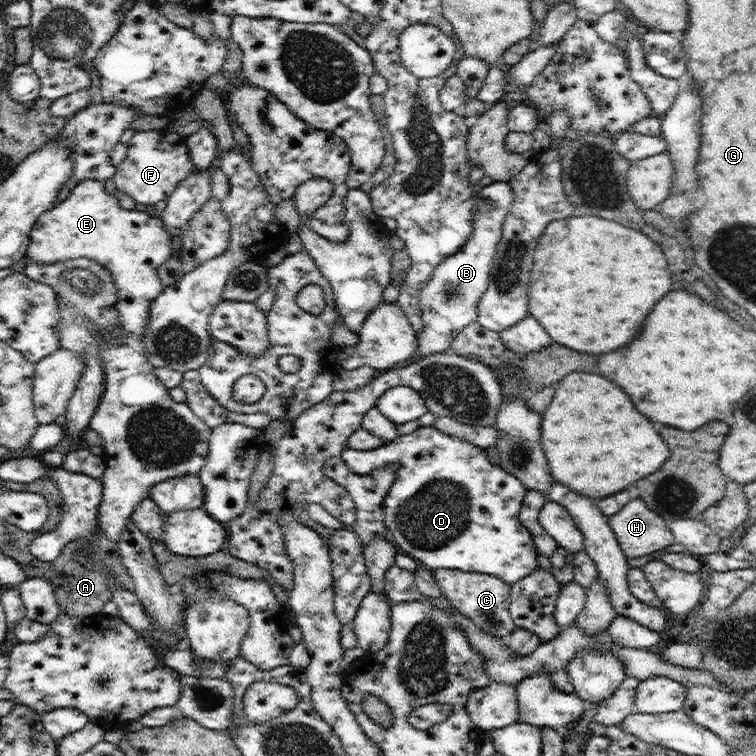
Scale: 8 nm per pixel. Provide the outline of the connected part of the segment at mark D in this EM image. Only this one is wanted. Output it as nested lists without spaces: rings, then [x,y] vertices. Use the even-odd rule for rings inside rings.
[[[418,426],[414,432],[398,435],[392,442],[378,448],[356,450],[346,447],[341,457],[357,474],[372,473],[373,470],[384,470],[390,464],[398,464],[383,504],[386,528],[397,548],[401,548],[420,566],[433,571],[446,568],[490,574],[509,585],[521,581],[539,568],[534,538],[519,519],[527,489],[500,465],[492,464],[485,449],[468,440],[448,436],[435,426]]]

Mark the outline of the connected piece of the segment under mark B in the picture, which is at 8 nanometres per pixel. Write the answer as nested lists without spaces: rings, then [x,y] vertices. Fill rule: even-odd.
[[[493,180],[480,190],[476,210],[472,214],[474,215],[472,236],[468,238],[464,246],[460,247],[460,251],[448,256],[434,268],[428,284],[419,294],[424,327],[422,331],[416,333],[417,350],[413,355],[414,359],[450,350],[450,343],[456,333],[470,322],[477,320],[478,303],[490,283],[490,263],[496,255],[496,247],[502,236],[504,218],[513,200],[514,190],[508,181]]]

